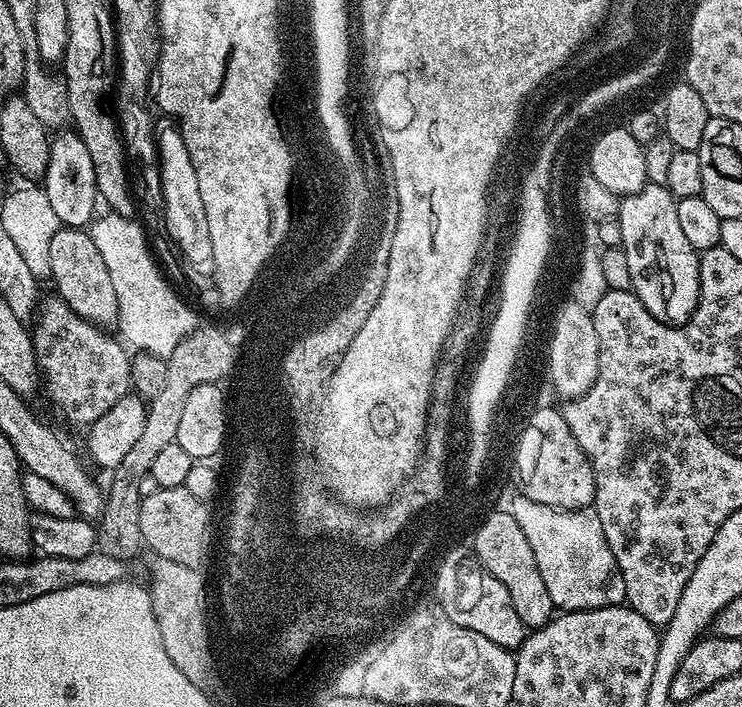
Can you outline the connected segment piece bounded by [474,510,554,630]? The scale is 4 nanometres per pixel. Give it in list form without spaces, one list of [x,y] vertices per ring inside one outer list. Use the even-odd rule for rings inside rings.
[[[493,510],[475,529],[474,555],[487,572],[494,574],[494,578],[506,586],[510,602],[514,602],[514,611],[518,613],[518,618],[522,618],[525,629],[544,628],[554,615],[554,605],[550,593],[546,591],[546,582],[542,582],[542,573],[534,562],[534,550],[528,541],[528,533],[518,526],[511,511],[500,511]]]

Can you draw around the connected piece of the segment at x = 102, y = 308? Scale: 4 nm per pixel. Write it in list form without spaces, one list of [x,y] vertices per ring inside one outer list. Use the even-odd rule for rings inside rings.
[[[61,226],[50,242],[50,277],[56,283],[55,295],[74,310],[86,322],[110,326],[116,324],[118,318],[118,294],[114,294],[114,282],[110,279],[110,270],[106,270],[106,262],[102,262],[102,254],[98,254],[98,246],[94,246],[91,231],[80,226]]]

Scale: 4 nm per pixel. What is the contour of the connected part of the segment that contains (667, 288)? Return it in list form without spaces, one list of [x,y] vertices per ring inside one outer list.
[[[645,184],[641,192],[620,201],[620,247],[630,265],[631,291],[663,324],[684,324],[700,301],[700,253],[690,246],[678,223],[676,197],[662,184]]]

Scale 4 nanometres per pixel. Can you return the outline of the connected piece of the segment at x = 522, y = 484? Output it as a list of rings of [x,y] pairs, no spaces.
[[[563,411],[540,412],[532,421],[531,428],[524,434],[520,446],[520,477],[514,480],[519,495],[530,498],[542,506],[562,508],[565,510],[584,510],[596,499],[596,483],[594,482],[594,470],[574,434],[570,434],[570,426],[566,426],[566,418]]]

